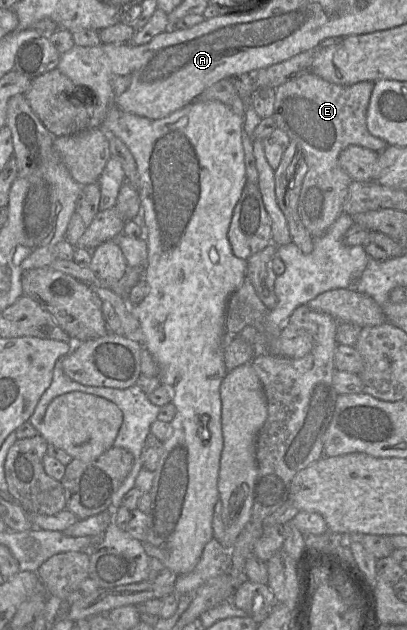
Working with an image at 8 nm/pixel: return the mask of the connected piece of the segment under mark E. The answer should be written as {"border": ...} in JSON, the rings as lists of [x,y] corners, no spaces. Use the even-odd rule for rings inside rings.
{"border":[[[307,73],[275,89],[272,117],[277,128],[284,131],[290,141],[294,140],[300,145],[307,165],[298,198],[298,213],[313,238],[322,236],[343,213],[343,204],[352,180],[339,165],[341,151],[350,145],[358,145],[381,152],[388,146],[367,128],[367,109],[374,83],[362,81],[338,85]]]}

